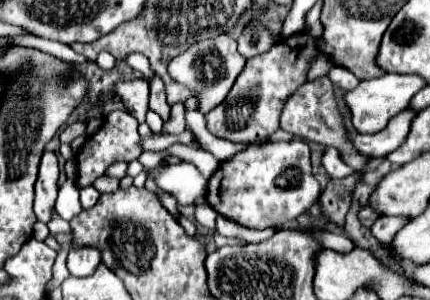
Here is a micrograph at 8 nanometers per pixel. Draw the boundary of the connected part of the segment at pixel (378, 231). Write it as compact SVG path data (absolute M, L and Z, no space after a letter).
M378 217L378 221L370 227L370 233L378 243L386 245L392 241L394 233L406 225L406 221L408 219L400 219L400 217Z

